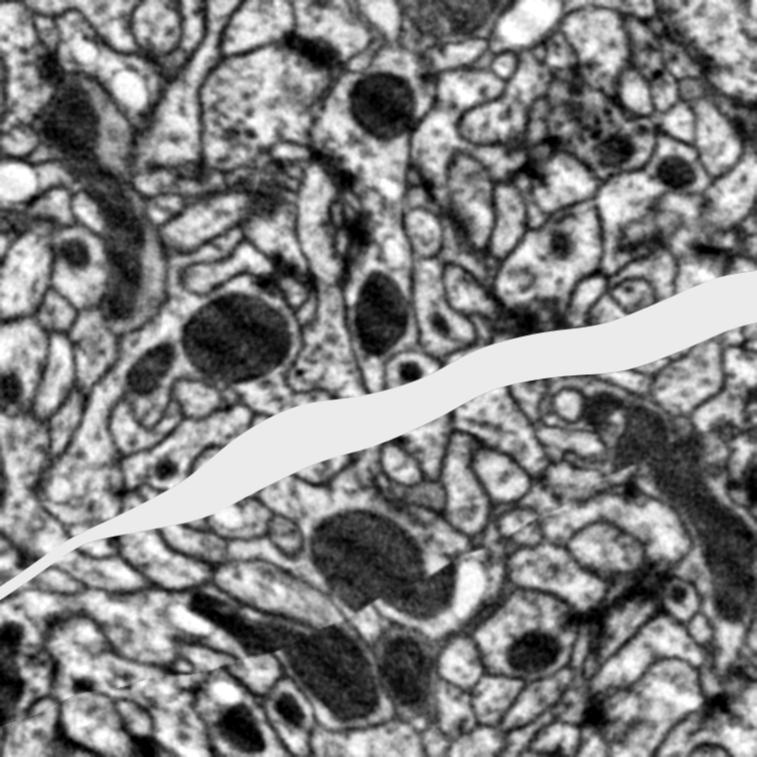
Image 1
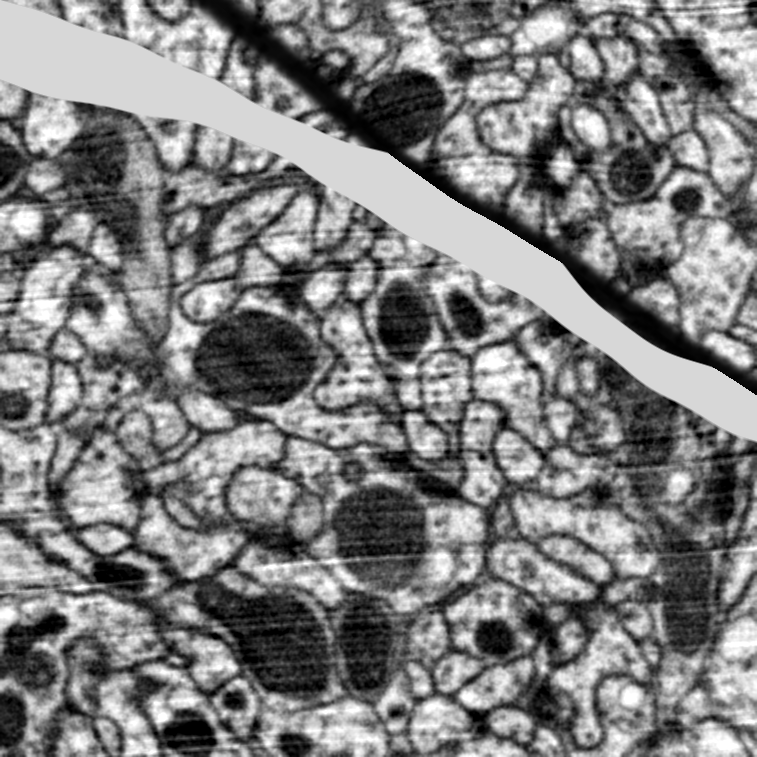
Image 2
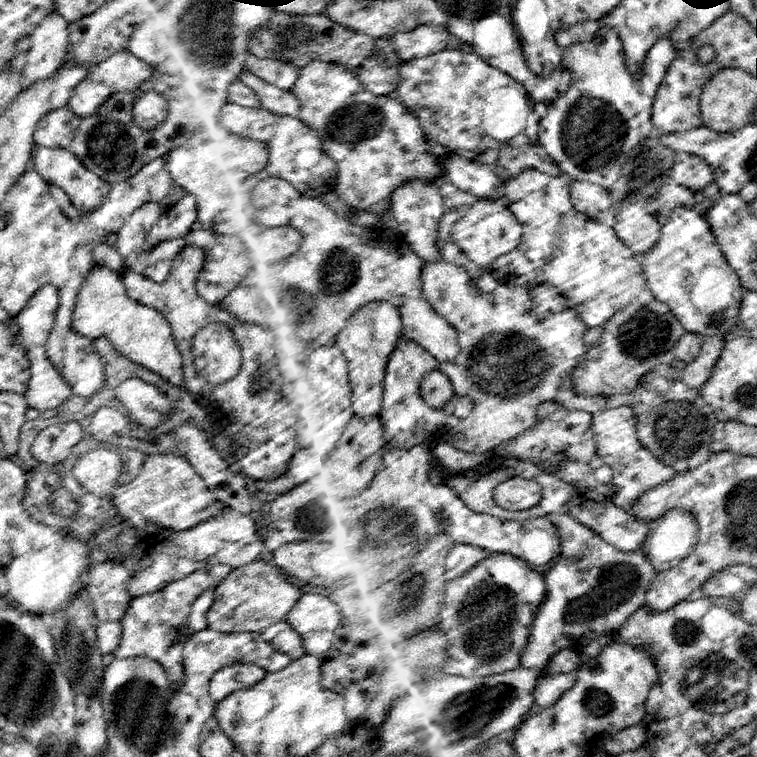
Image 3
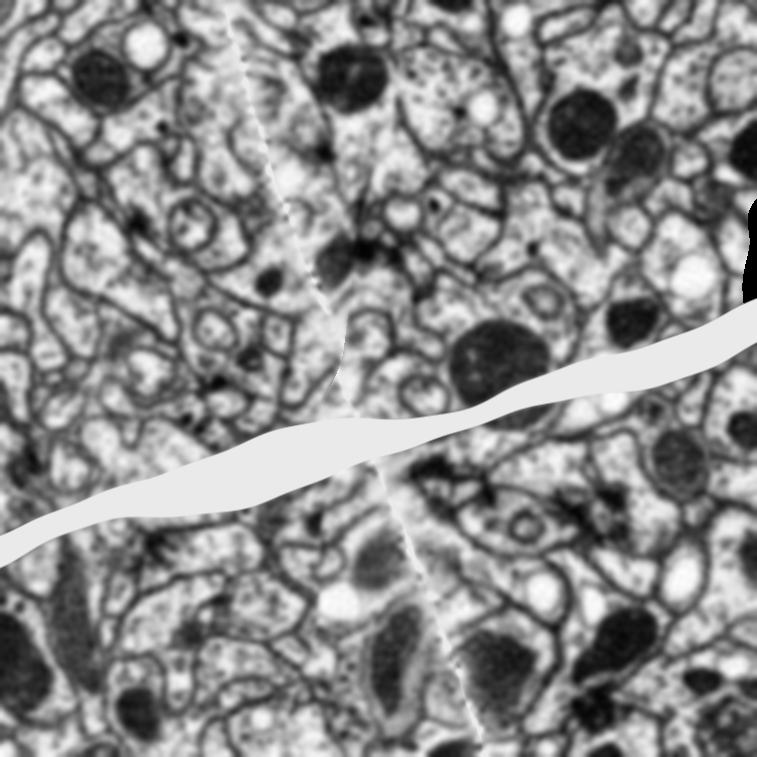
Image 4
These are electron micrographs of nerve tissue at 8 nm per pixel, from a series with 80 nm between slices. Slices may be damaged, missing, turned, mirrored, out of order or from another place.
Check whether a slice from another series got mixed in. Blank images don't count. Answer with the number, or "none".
none

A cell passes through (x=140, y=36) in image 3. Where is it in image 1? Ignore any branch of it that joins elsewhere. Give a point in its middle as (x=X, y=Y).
(x=560, y=55)

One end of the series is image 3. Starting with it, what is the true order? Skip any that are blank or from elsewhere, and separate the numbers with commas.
3, 4, 2, 1

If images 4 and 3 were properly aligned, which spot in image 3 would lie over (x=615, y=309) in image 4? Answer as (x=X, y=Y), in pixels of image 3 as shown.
(x=632, y=320)

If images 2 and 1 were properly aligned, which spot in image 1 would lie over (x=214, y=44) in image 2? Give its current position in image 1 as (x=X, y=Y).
(x=155, y=73)

